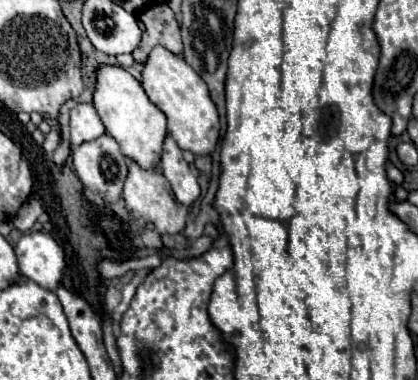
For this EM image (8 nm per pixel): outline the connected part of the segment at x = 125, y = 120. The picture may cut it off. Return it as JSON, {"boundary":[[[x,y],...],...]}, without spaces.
{"boundary":[[[98,65],[92,103],[106,127],[106,133],[116,139],[120,151],[128,159],[134,159],[140,167],[158,167],[166,137],[166,115],[148,99],[140,81],[120,65]]]}

